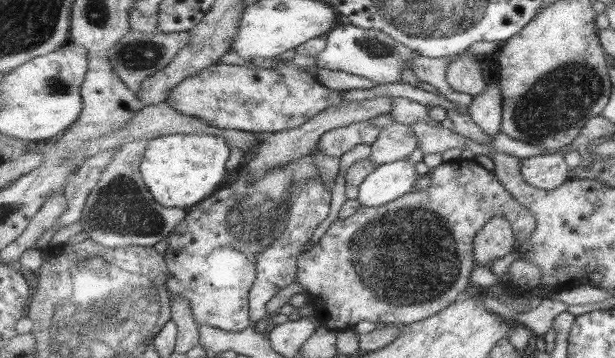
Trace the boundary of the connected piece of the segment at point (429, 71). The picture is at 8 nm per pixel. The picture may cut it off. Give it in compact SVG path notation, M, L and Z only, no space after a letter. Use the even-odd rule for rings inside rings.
M421 56L413 58L409 63L414 75L418 81L422 81L432 85L442 94L447 100L455 104L469 108L473 97L471 95L455 91L447 80L447 72L449 71L450 63L447 62L449 56L441 58L429 58Z

